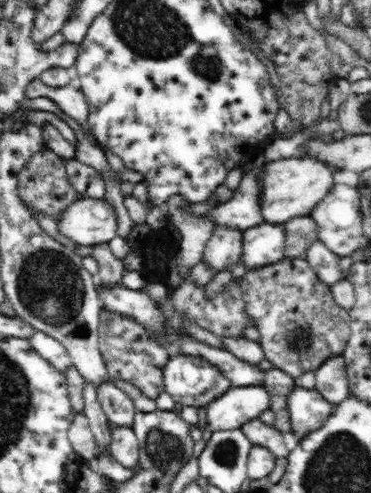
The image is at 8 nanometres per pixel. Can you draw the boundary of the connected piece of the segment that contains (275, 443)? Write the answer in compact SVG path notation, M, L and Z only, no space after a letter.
M259 418L244 422L244 425L240 425L240 430L246 434L253 445L261 445L269 449L275 457L288 457L290 450L288 450L287 442L282 436L285 433L268 426Z

